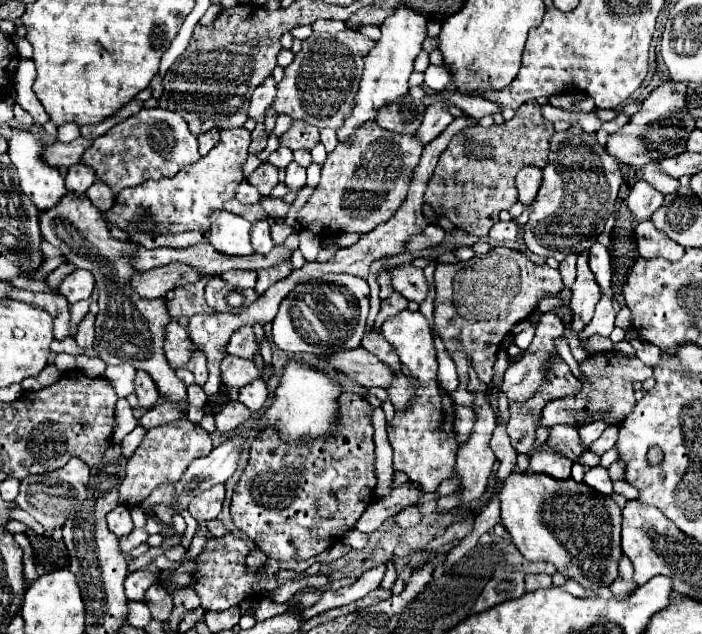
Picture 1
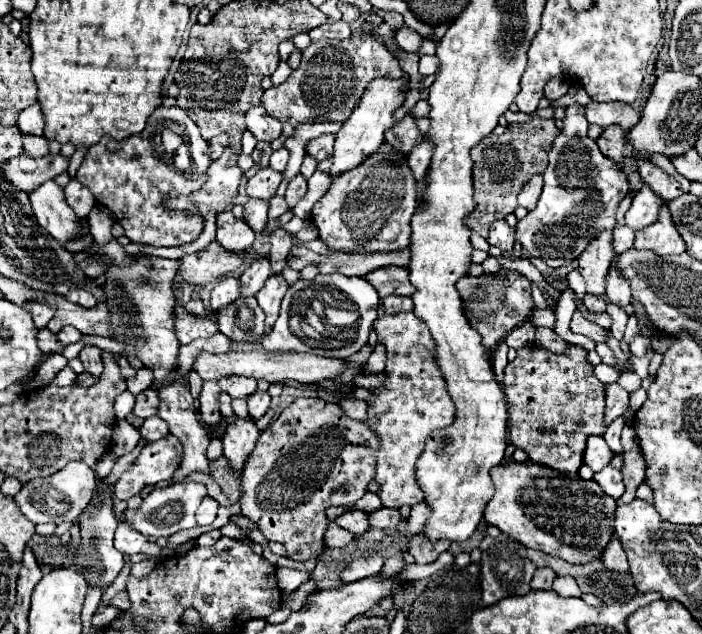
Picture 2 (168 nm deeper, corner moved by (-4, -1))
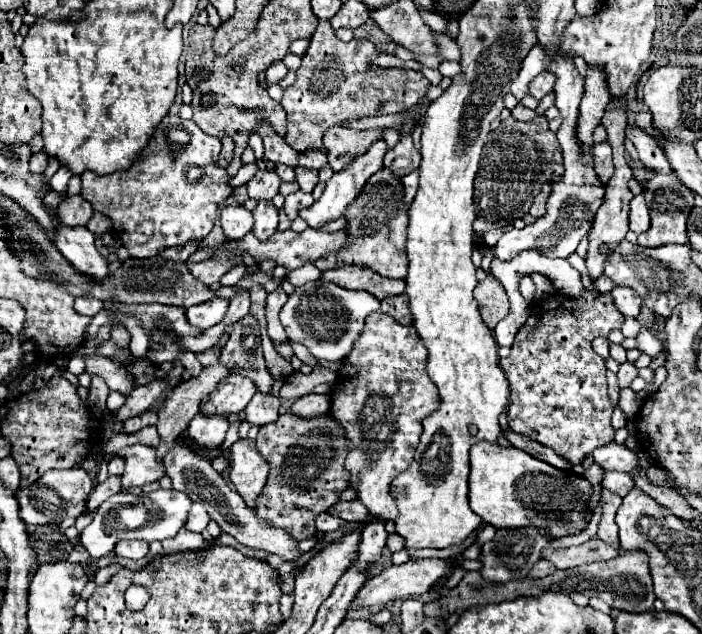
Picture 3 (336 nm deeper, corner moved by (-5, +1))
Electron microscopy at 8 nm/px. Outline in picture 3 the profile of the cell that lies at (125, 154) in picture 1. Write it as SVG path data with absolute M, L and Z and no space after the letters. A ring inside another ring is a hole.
M168 114L128 170L106 176L86 170L82 174L82 196L94 210L112 220L114 232L130 256L156 256L162 248L202 240L212 230L218 204L232 192L226 184L226 170L218 166L220 148L220 140L204 134L194 120Z

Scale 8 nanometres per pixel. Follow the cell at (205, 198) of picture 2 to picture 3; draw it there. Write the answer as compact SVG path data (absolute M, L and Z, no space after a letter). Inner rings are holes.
M244 164L244 166L238 170L238 174L228 180L228 184L230 184L232 188L236 188L236 186L240 186L240 184L246 184L246 182L256 174L256 170L258 170L256 164Z

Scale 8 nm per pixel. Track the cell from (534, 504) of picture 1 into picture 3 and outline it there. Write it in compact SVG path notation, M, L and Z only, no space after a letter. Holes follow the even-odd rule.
M480 442L470 450L470 508L494 528L534 526L550 542L580 534L588 526L592 484L570 470L554 468L518 448Z

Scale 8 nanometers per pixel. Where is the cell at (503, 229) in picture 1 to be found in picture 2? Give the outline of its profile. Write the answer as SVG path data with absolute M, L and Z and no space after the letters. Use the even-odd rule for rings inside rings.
M505 220L493 222L489 236L487 236L487 242L491 246L499 246L501 250L509 252L509 250L513 250L513 244L515 244L515 228L511 228Z

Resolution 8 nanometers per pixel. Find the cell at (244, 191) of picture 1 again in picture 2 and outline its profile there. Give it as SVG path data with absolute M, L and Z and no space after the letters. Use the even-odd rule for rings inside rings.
M249 200L245 204L245 216L243 220L253 226L253 232L255 234L261 234L267 230L267 224L269 224L269 218L267 218L267 210L269 210L269 204L265 200Z

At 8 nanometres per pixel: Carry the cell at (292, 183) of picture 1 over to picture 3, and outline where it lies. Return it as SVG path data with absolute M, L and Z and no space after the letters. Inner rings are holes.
M298 190L298 192L292 192L292 194L288 194L286 196L286 202L284 202L284 212L286 212L286 216L290 218L290 220L294 220L298 214L298 210L300 208L306 208L306 206L310 206L314 202L314 198L312 198L312 194L306 194L306 192L302 192L302 190Z

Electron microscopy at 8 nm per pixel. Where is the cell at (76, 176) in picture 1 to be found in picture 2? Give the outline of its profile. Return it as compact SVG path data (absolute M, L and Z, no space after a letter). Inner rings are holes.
M73 178L63 190L65 190L65 200L67 200L67 204L73 208L73 212L75 212L81 220L85 220L85 218L89 216L91 208L95 206L95 200L93 200L89 188L85 188L83 184L79 184L79 182Z

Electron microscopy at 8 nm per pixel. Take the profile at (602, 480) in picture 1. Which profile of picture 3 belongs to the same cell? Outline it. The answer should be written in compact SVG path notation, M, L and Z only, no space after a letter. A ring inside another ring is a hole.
M606 472L600 486L604 490L610 490L612 494L618 494L620 498L624 498L634 488L634 480L626 472Z

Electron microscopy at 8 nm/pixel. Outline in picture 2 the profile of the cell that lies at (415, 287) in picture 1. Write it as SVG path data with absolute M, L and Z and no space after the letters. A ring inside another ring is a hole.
M385 266L385 268L377 268L369 274L363 276L363 280L367 280L381 298L389 296L389 294L399 294L399 296L411 296L415 292L413 284L409 282L409 272L407 268L399 268L399 266Z

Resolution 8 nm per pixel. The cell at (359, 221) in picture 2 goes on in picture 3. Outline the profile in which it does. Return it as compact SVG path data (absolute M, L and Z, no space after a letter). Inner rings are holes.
M382 170L372 176L362 192L354 198L354 202L344 212L346 228L350 244L342 246L340 250L322 256L314 262L322 272L328 268L340 268L342 264L358 264L368 266L374 272L386 278L406 278L406 232L408 232L408 208L404 202L402 186L390 188L388 182L382 178Z

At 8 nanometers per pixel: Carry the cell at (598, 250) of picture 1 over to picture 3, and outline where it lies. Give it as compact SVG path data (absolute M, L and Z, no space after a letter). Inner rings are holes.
M614 286L614 290L612 290L610 294L612 294L612 298L614 298L616 308L618 308L624 316L632 316L632 318L638 316L640 306L642 306L642 300L640 300L640 296L636 294L634 288L630 288L630 286Z

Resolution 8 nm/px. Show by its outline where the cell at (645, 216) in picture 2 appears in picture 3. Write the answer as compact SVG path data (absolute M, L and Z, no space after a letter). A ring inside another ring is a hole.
M638 194L630 200L630 230L636 234L646 232L650 226L650 214L644 200L644 194Z

